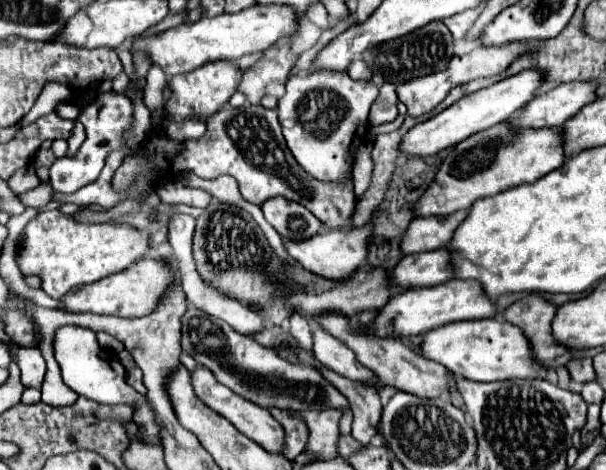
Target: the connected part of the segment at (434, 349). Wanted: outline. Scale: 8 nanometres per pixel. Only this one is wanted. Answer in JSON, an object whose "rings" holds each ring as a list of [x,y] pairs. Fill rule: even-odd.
{"rings":[[[502,318],[450,322],[422,334],[418,350],[424,358],[444,364],[454,374],[474,382],[496,382],[508,378],[546,378],[546,368],[532,360],[530,344],[522,330]]]}

